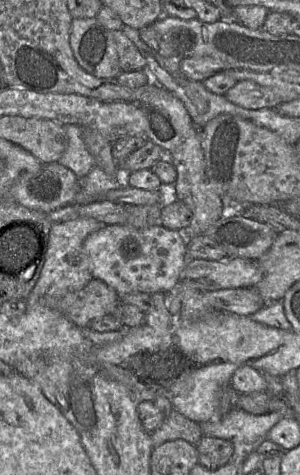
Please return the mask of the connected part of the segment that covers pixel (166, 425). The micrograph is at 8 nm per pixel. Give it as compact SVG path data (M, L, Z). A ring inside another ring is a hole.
M173 409L162 420L160 426L151 433L151 441L154 447L177 439L196 445L202 436L203 433L199 423L190 420L178 410Z

